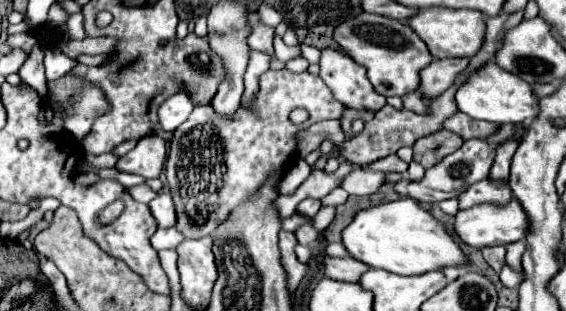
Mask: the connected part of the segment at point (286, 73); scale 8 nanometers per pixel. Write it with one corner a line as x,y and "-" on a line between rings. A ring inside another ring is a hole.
269,69
263,73
255,113
241,107
235,121
221,121
221,115
213,107
195,105
189,119
175,129
165,165
165,177
177,209
177,229
187,239
211,235
229,217
231,209
255,193
273,171
293,165
297,159
297,131
323,119
339,119
343,111
345,105
333,99
333,93
329,93
319,75
311,75
309,71
291,73
289,69
-
293,109
305,109
309,119
299,125
291,123
289,113

